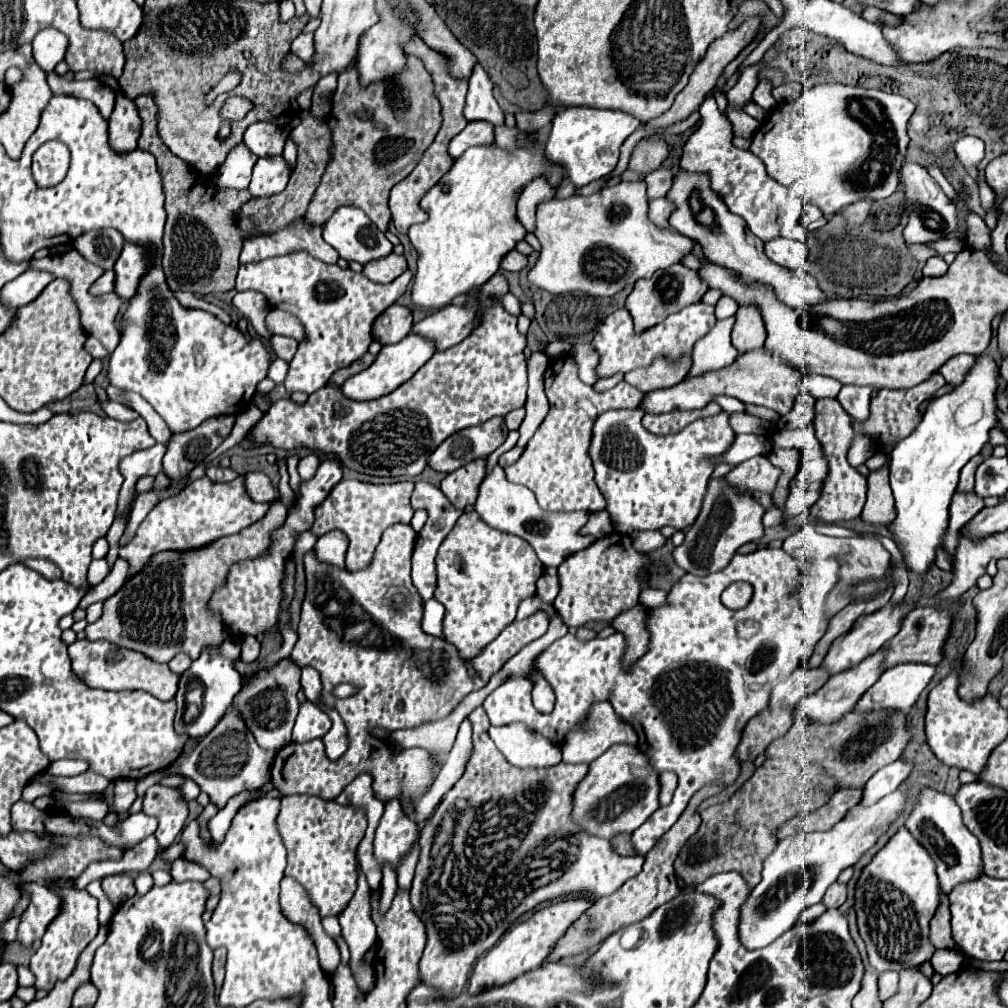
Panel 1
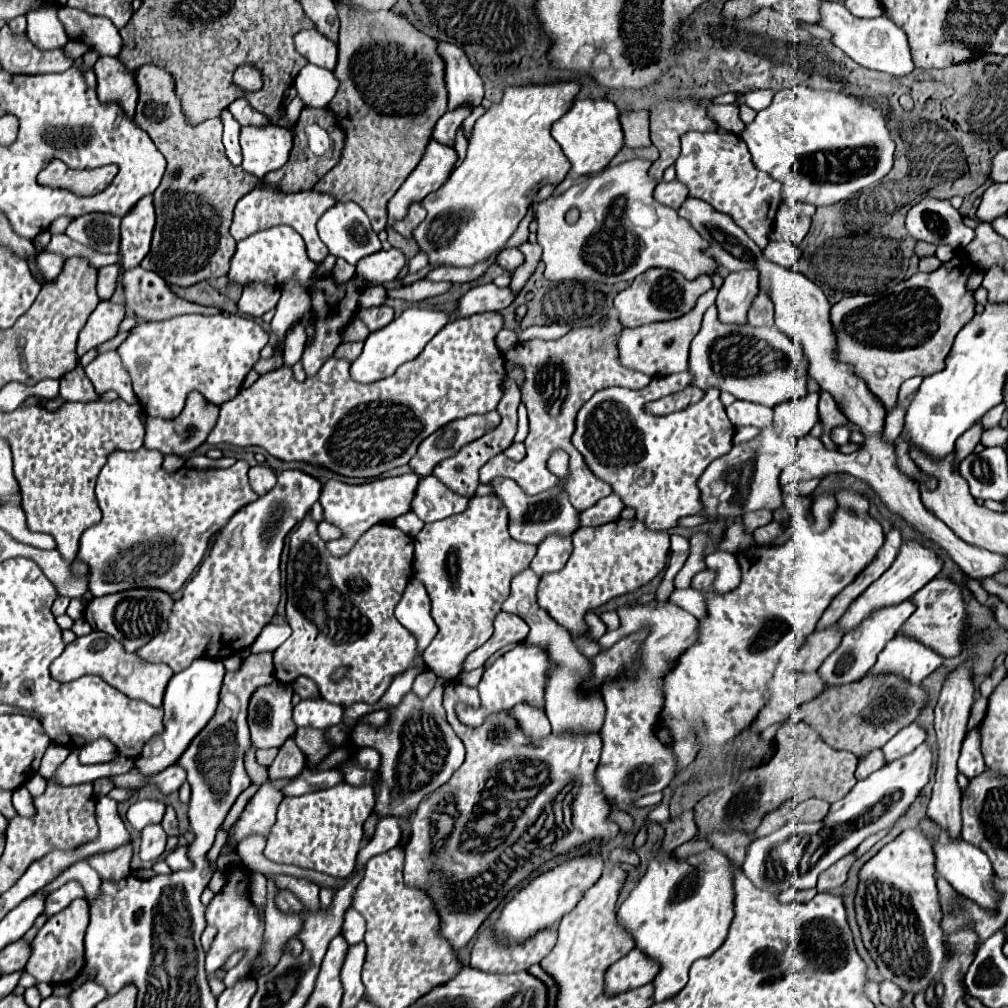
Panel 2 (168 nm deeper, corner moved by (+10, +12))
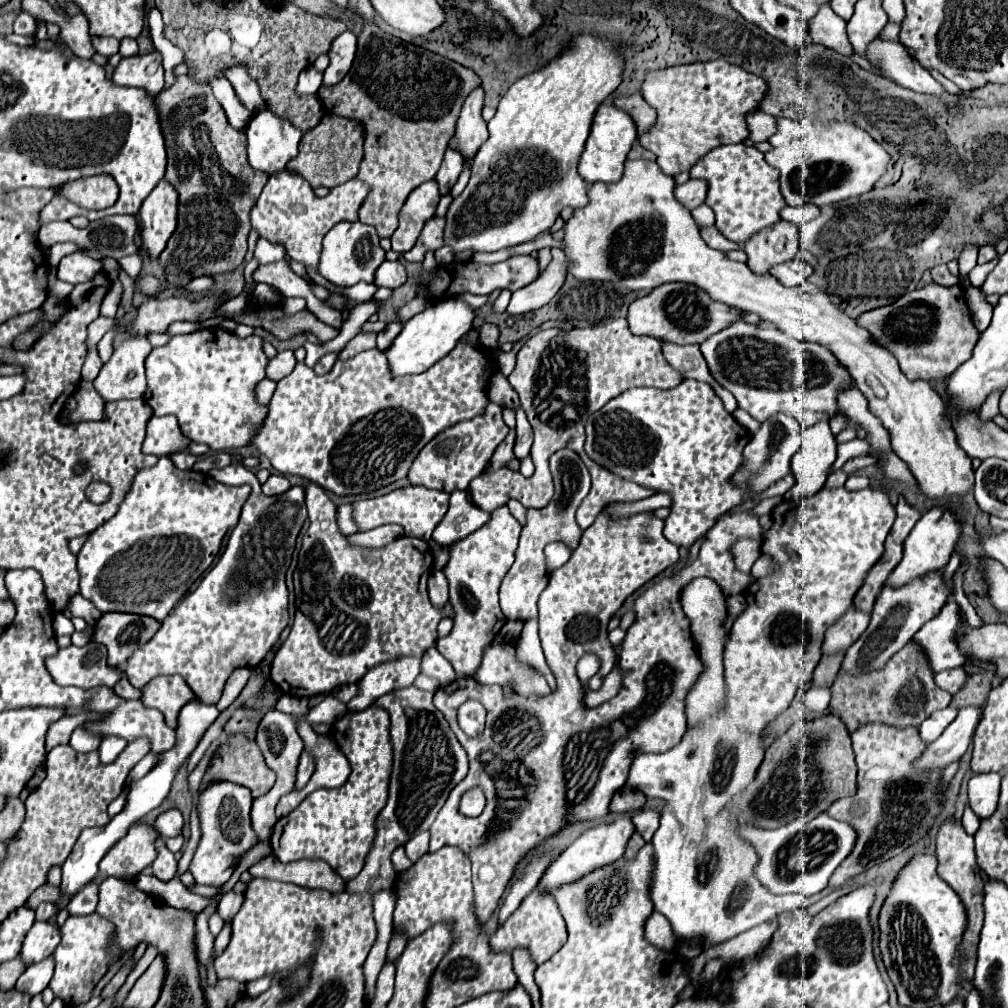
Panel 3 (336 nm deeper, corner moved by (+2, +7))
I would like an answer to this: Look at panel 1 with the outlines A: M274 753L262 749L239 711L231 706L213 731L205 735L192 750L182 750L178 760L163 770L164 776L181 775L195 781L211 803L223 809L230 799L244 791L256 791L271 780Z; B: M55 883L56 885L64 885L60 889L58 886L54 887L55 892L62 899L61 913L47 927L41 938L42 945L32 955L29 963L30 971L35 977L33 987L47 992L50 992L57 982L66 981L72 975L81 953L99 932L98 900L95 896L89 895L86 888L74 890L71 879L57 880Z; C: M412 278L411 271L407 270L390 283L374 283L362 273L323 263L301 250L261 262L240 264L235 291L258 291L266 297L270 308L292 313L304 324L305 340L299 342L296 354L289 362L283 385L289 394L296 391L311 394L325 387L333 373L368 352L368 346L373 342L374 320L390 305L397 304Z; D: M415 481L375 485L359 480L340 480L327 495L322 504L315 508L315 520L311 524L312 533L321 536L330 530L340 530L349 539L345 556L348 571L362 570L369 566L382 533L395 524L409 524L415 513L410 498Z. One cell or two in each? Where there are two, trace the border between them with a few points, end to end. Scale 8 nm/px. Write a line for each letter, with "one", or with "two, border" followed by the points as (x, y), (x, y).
A: one
B: one
C: one
D: one

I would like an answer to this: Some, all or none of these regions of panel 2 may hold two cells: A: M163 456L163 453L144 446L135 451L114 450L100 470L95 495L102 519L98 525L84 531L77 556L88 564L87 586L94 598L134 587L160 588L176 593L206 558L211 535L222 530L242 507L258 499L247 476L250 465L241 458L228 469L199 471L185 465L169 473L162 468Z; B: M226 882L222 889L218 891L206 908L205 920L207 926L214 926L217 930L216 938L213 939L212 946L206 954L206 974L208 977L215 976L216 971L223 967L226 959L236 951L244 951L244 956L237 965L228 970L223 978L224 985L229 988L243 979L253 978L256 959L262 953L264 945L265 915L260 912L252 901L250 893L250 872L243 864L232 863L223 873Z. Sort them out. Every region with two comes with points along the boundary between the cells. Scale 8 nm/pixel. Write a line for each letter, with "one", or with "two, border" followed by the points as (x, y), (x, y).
A: one
B: one

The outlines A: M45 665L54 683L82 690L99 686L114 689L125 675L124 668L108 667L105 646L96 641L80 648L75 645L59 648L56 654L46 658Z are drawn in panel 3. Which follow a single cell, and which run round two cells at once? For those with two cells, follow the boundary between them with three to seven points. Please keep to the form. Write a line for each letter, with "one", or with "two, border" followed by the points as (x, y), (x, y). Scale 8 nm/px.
A: one

